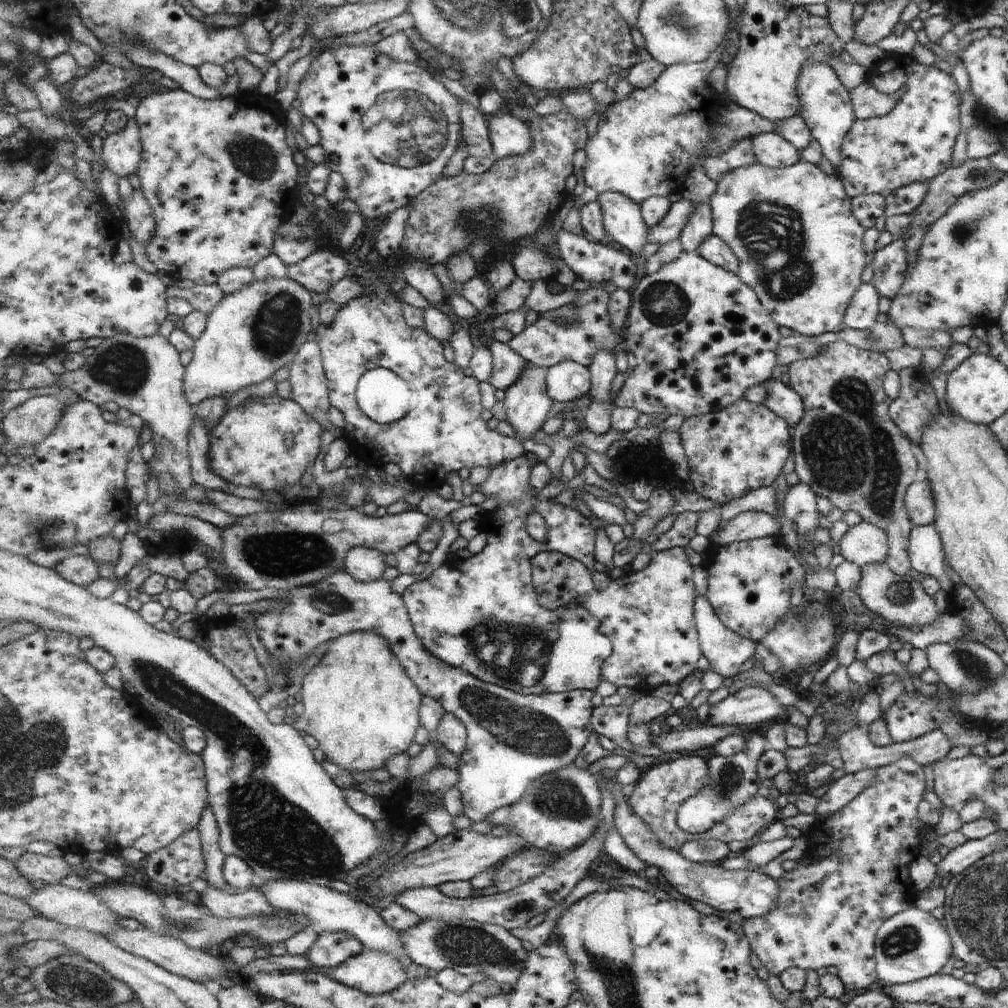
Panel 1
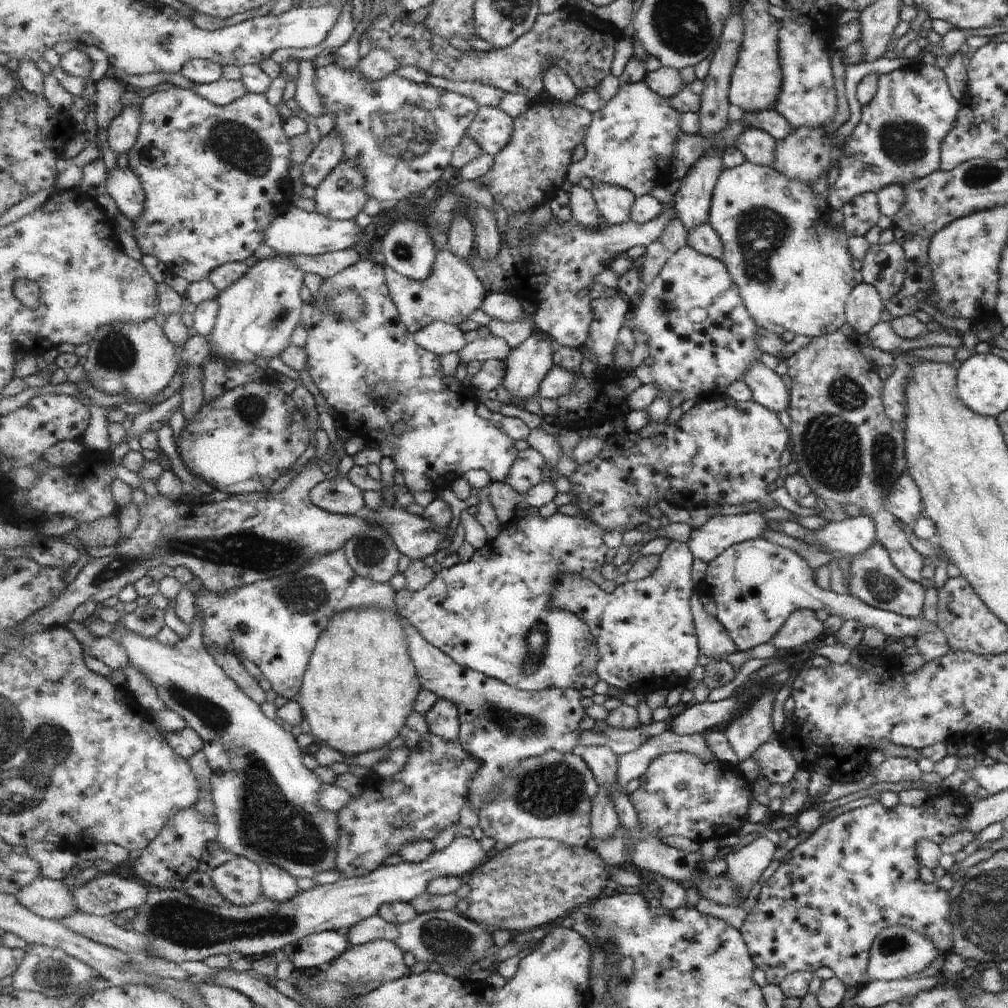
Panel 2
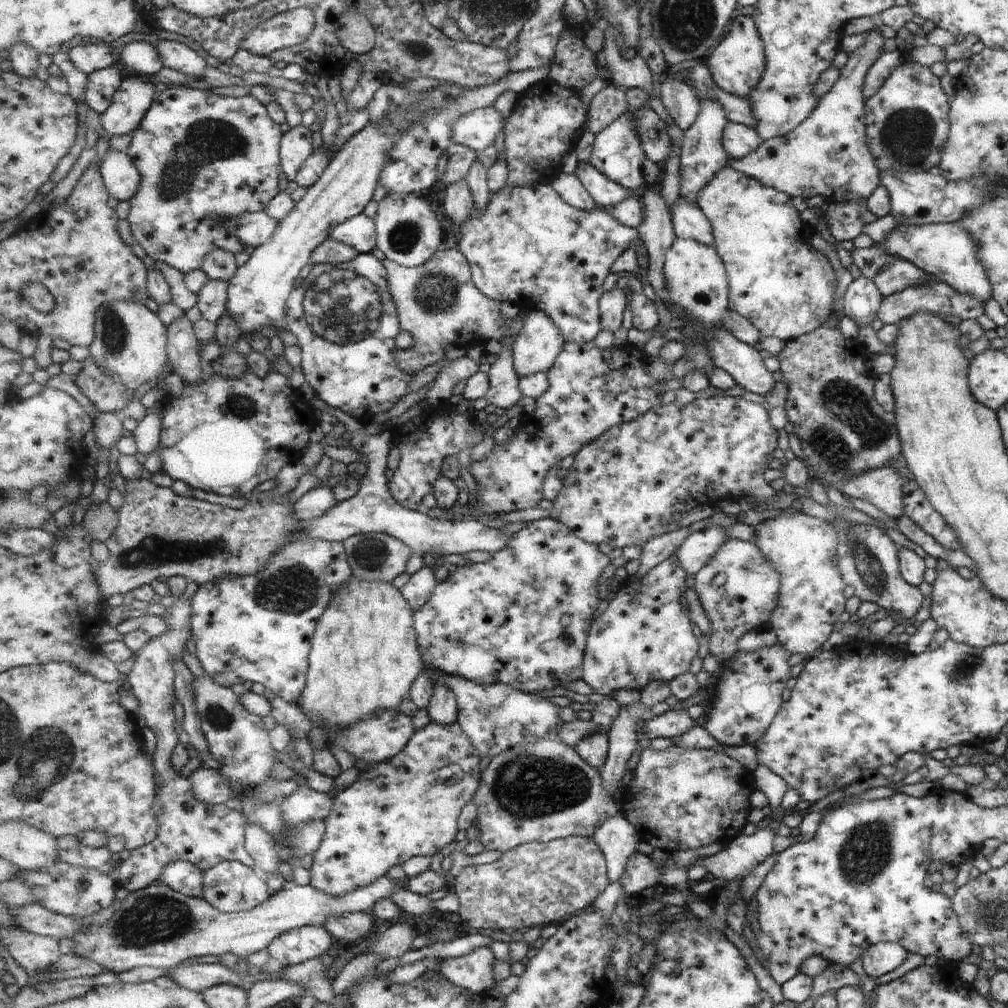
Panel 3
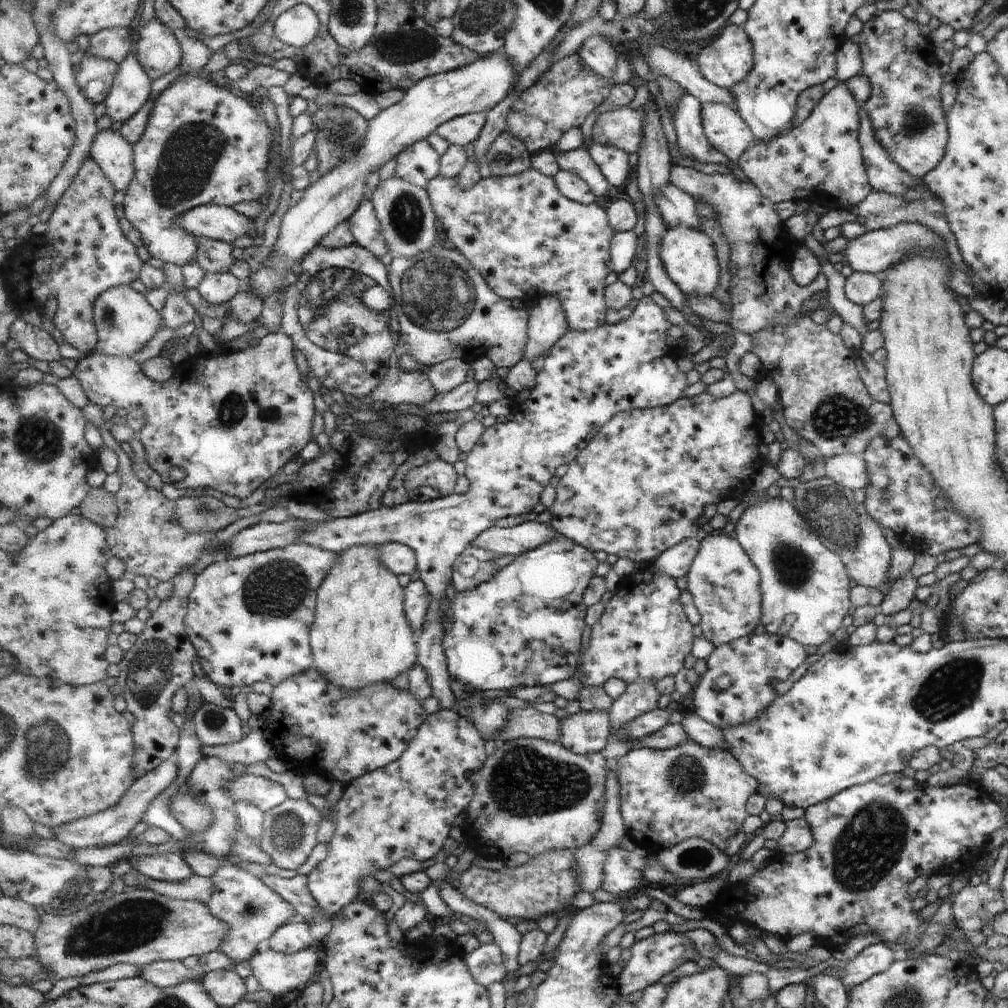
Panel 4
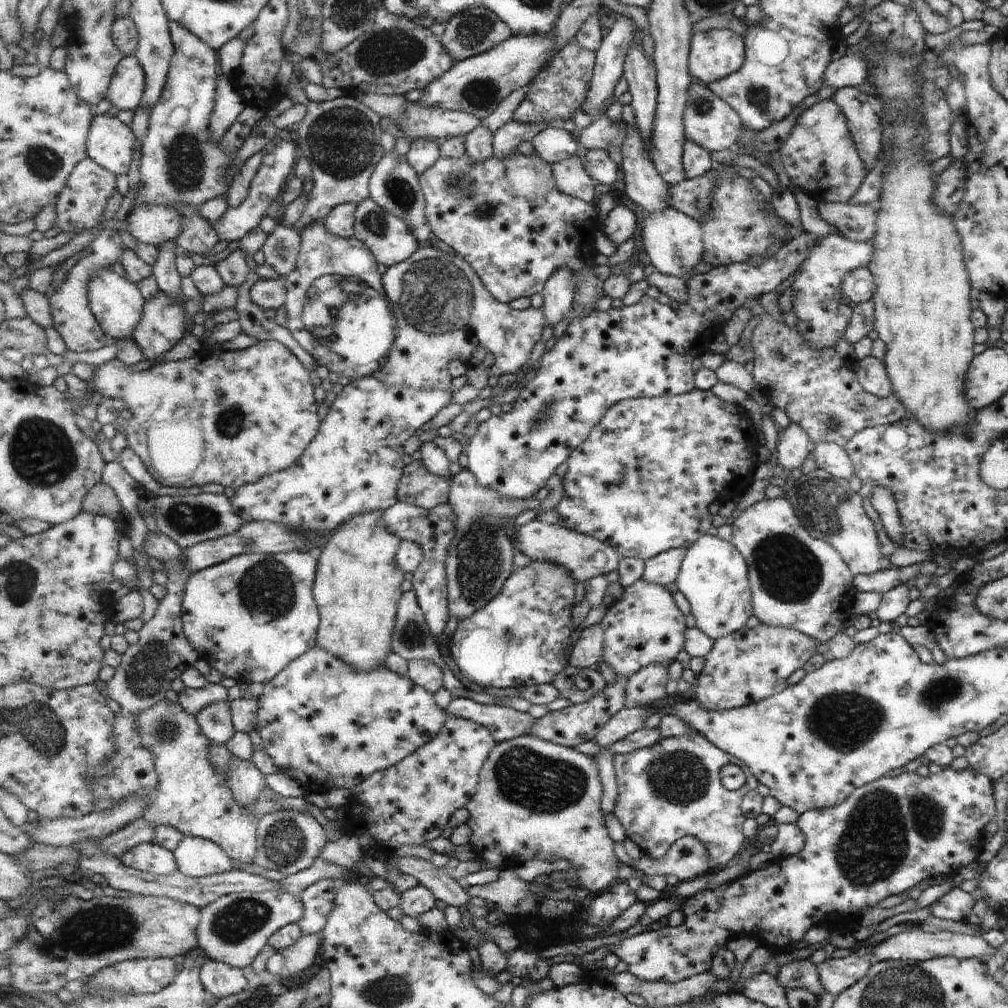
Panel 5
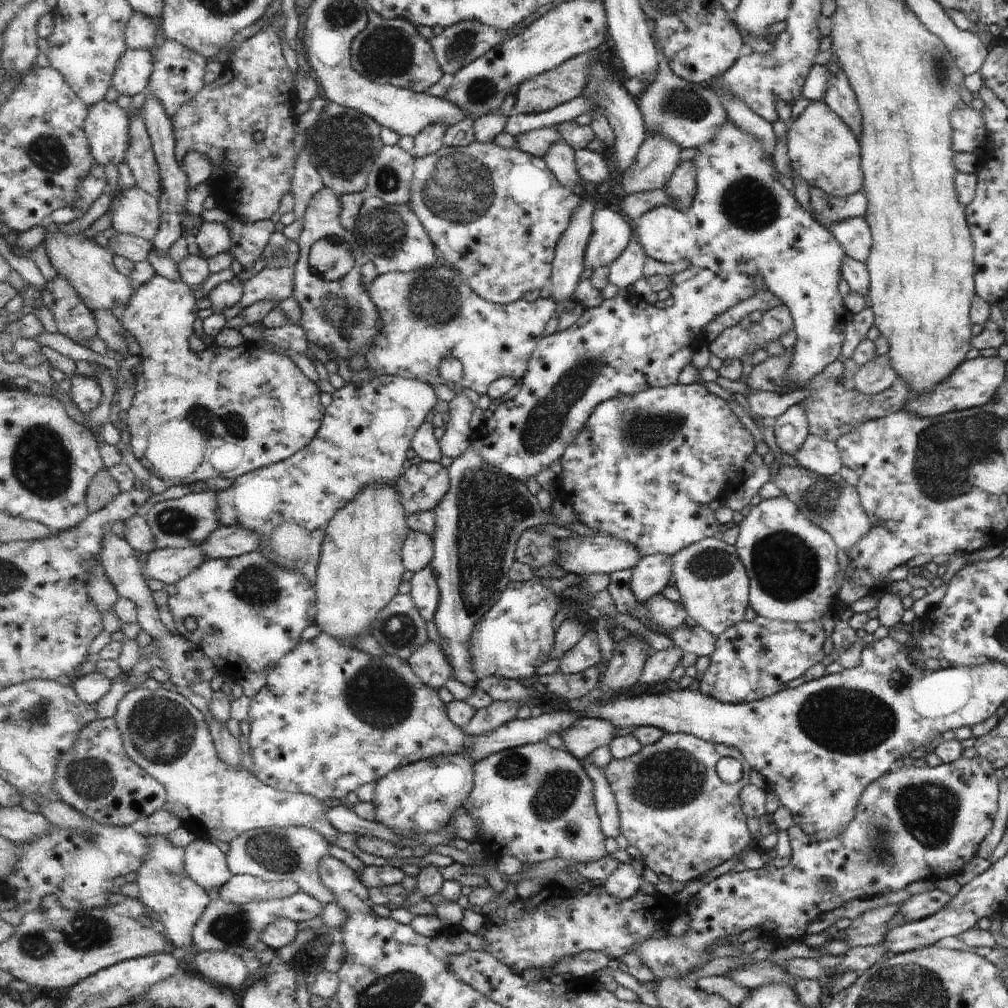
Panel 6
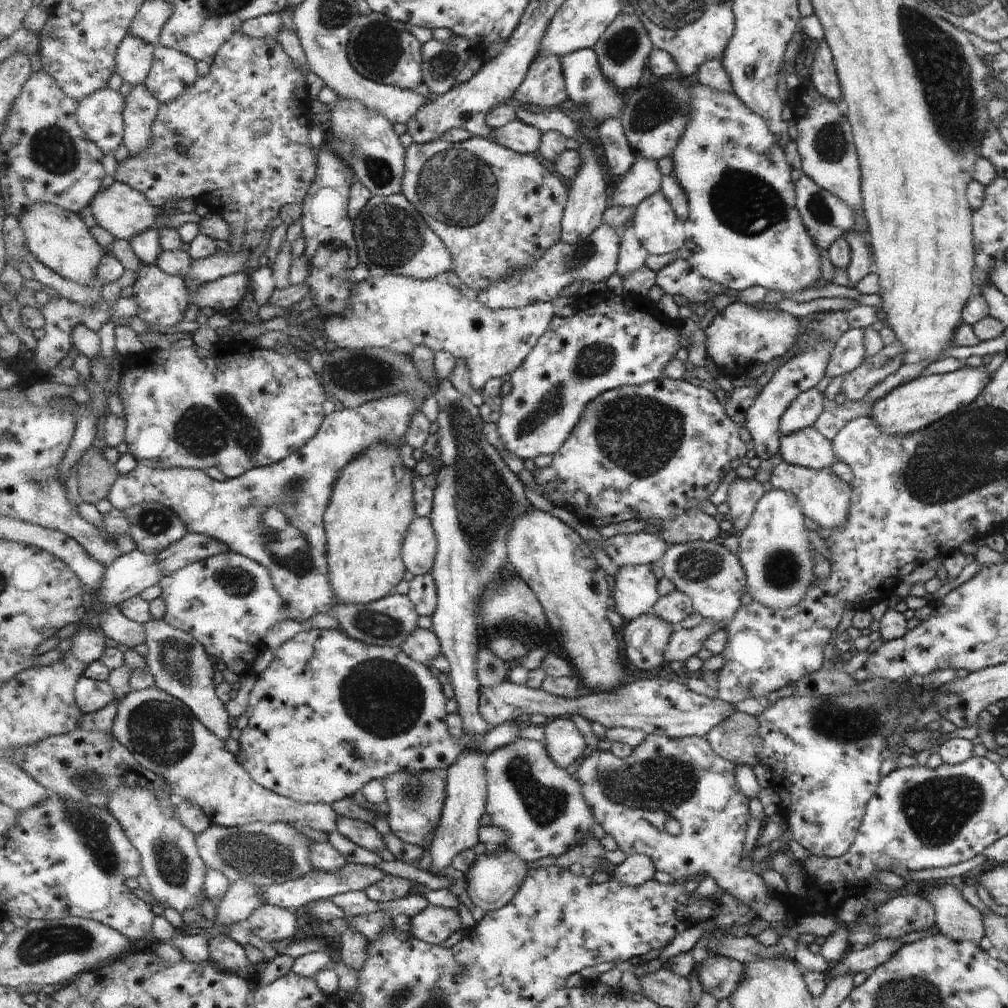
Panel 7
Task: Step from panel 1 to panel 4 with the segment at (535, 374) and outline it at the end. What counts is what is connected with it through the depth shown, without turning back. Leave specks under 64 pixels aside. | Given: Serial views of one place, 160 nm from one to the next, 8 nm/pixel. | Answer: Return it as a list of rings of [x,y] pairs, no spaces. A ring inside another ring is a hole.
[[[545,297],[530,310],[528,343],[524,359],[533,362],[549,354],[555,343],[570,329],[565,309],[555,297]]]

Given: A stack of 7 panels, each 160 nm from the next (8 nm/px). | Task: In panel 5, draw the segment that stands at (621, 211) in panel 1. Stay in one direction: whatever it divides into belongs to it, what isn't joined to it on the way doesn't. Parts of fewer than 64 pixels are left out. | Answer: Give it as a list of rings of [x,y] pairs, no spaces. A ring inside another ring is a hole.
[[[561,125],[546,128],[530,141],[538,155],[551,164],[577,154],[578,144],[574,134]]]

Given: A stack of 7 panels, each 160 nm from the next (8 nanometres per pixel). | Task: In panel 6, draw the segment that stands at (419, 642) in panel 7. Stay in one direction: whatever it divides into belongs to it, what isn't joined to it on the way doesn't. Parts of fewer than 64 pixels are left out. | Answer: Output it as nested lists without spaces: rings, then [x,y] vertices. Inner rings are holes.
[[[427,641],[413,653],[408,662],[411,668],[435,689],[445,686],[449,678],[456,678],[451,663],[436,642]]]

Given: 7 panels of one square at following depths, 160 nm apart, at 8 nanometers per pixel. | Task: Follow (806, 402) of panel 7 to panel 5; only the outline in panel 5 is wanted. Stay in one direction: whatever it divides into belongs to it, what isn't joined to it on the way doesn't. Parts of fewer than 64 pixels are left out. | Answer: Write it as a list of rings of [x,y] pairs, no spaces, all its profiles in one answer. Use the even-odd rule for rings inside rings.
[[[790,422],[785,428],[779,430],[772,463],[791,472],[797,466],[801,467],[805,456],[810,453],[812,447],[813,443],[803,429]]]

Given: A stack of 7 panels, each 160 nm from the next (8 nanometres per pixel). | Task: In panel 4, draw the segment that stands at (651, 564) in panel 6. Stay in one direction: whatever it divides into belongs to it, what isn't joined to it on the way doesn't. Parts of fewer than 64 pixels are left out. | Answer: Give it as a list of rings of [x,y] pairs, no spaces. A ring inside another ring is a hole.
[[[701,538],[686,539],[669,550],[662,552],[655,560],[654,566],[660,573],[671,578],[681,578],[690,572],[690,566],[698,556]]]

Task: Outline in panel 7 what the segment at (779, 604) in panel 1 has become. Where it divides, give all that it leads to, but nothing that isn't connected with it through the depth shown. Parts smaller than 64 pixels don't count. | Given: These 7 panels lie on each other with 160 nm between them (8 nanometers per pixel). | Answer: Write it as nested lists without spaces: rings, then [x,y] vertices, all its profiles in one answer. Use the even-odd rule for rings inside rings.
[[[693,541],[671,545],[659,563],[665,578],[677,585],[694,602],[694,609],[703,618],[728,626],[743,606],[741,596],[748,590],[746,569],[741,559],[731,550],[714,541]]]

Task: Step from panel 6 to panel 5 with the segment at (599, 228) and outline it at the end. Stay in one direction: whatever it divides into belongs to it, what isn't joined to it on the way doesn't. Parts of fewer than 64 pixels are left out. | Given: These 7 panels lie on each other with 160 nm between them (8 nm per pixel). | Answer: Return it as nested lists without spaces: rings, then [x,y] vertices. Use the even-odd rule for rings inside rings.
[[[617,205],[604,218],[601,229],[617,247],[623,246],[627,240],[635,237],[637,224],[637,216],[629,208]]]

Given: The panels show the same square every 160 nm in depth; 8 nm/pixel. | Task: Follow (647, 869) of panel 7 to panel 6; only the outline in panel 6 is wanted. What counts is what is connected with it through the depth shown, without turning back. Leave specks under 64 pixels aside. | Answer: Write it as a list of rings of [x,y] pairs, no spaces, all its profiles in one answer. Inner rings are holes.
[[[633,854],[631,860],[630,863],[621,863],[603,885],[609,894],[616,896],[619,900],[633,898],[641,888],[641,876],[646,865],[637,854]]]

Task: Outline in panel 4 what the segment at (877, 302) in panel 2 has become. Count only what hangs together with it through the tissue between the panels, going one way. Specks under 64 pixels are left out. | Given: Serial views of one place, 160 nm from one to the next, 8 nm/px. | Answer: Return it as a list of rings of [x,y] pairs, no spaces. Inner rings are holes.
[[[853,271],[844,279],[843,292],[851,304],[862,307],[884,293],[880,280],[874,274]]]

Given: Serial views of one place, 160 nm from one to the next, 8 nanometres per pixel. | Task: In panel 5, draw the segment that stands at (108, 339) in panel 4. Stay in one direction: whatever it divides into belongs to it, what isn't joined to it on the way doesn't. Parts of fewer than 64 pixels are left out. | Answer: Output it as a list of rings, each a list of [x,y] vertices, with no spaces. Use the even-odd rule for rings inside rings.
[[[109,267],[90,280],[89,290],[91,308],[109,340],[114,342],[115,339],[127,337],[132,342],[132,334],[137,330],[146,306],[142,290],[139,290],[136,283],[119,276]]]

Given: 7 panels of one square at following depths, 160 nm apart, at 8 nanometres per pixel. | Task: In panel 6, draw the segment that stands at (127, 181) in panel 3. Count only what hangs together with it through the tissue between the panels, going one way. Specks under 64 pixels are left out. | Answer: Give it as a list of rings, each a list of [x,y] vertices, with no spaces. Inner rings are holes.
[[[102,100],[97,105],[90,106],[89,110],[85,120],[85,130],[90,138],[91,152],[98,160],[98,164],[104,167],[125,162],[130,127],[130,116],[127,110],[117,106],[115,101],[109,102],[109,100]]]

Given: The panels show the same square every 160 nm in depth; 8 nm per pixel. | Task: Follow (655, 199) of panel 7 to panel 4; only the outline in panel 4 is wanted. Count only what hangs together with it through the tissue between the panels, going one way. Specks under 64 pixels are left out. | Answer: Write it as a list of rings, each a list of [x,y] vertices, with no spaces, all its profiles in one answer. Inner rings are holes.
[[[687,225],[669,226],[660,244],[660,257],[666,271],[685,294],[706,297],[717,286],[719,280],[717,248],[712,238],[701,229]]]

